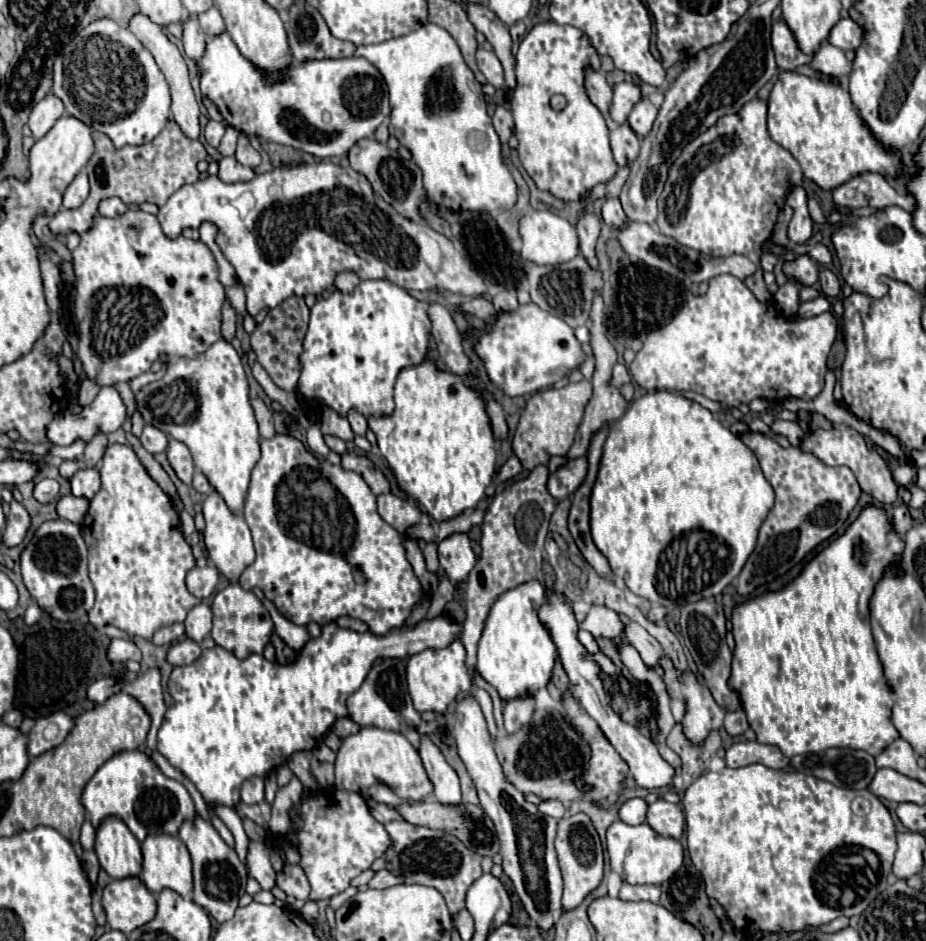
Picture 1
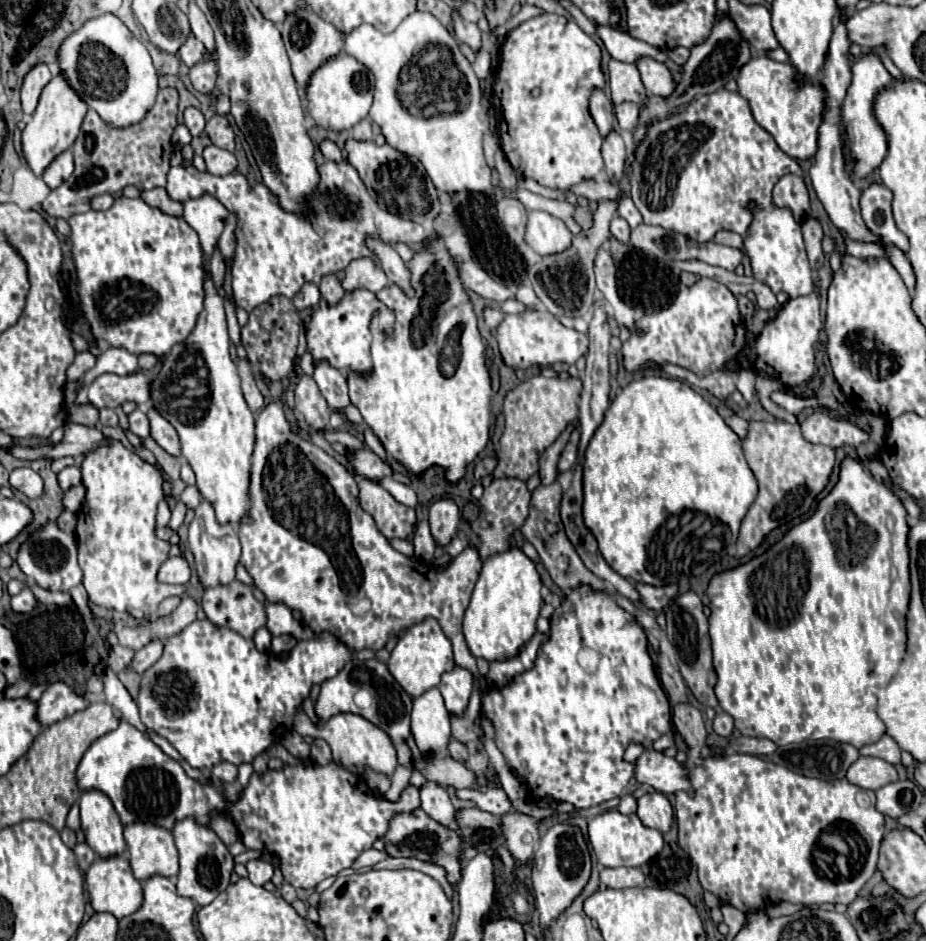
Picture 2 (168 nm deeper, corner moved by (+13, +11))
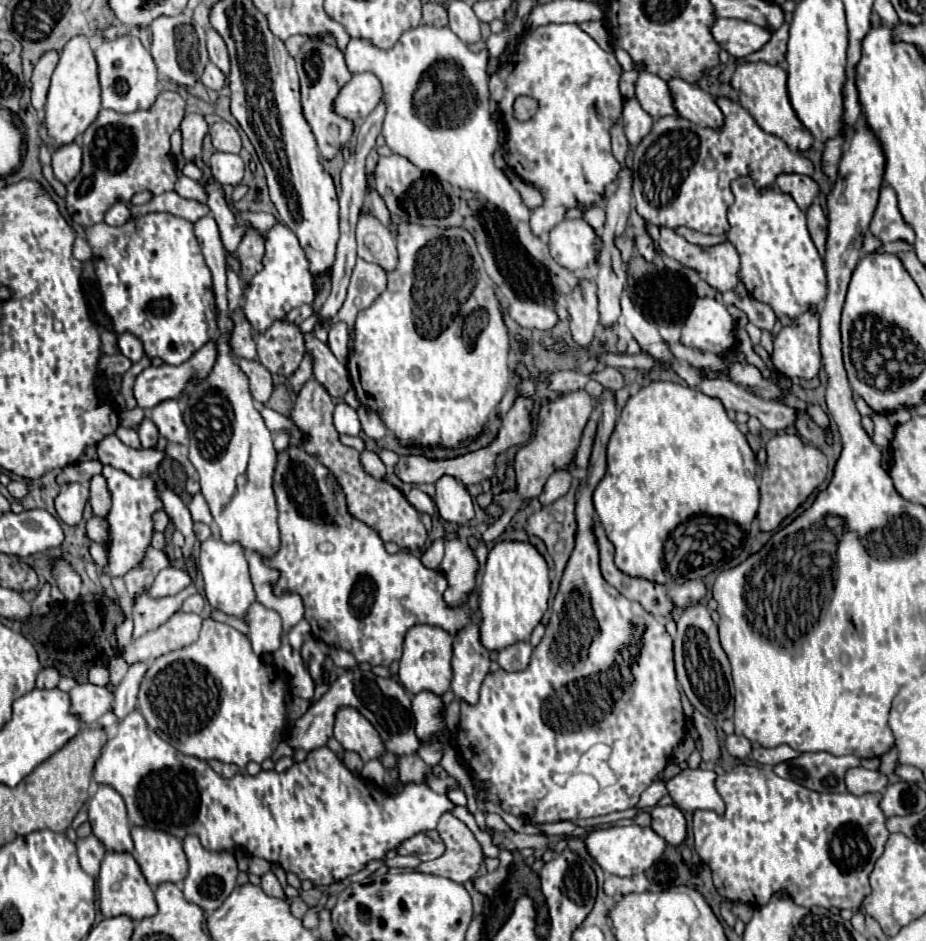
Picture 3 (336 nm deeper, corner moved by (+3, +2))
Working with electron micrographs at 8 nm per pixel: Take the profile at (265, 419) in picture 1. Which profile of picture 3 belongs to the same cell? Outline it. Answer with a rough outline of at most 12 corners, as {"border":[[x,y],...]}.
{"border":[[239,361],[249,391],[265,403],[273,391],[271,373],[259,361]]}

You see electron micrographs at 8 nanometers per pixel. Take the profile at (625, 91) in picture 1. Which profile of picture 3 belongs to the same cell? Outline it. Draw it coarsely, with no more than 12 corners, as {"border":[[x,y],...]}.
{"border":[[639,75],[635,97],[653,119],[679,117],[667,81]]}

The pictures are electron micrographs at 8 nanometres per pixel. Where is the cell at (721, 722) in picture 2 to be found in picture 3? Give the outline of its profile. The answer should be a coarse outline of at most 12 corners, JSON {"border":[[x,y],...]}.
{"border":[[729,735],[725,747],[737,759],[751,755],[751,741]]}

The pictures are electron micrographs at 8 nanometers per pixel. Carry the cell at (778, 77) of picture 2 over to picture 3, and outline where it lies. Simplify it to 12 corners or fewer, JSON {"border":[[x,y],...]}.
{"border":[[763,61],[741,63],[729,85],[757,125],[807,151],[787,73]]}

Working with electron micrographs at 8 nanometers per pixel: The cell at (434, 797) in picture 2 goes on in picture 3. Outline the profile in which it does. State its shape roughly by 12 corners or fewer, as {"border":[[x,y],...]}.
{"border":[[451,813],[439,819],[445,853],[417,871],[469,881],[485,859],[479,841]]}

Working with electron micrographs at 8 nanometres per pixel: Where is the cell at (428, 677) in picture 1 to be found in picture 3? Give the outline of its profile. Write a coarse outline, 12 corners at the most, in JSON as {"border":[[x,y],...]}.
{"border":[[433,625],[405,633],[399,681],[443,695],[453,637]]}

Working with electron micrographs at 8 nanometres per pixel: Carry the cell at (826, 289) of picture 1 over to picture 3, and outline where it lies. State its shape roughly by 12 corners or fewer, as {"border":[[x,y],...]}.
{"border":[[811,203],[807,227],[817,251],[825,253],[827,217],[819,203]]}

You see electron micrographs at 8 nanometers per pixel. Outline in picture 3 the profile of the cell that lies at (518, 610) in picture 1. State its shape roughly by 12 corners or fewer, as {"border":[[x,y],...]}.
{"border":[[499,541],[481,579],[481,643],[527,641],[549,601],[543,555]]}

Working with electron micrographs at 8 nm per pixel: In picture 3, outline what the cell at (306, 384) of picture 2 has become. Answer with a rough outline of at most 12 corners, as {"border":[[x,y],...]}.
{"border":[[311,377],[291,421],[331,470],[355,519],[385,543],[421,549],[419,511],[341,445],[335,403]]}

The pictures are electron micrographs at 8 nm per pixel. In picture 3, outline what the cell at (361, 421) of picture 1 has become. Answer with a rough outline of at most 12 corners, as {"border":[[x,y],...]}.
{"border":[[313,333],[305,351],[313,377],[331,397],[351,387],[349,371]]}

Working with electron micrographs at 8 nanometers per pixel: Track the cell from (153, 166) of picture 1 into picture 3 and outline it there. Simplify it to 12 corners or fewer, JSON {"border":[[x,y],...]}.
{"border":[[177,91],[147,111],[101,109],[81,135],[67,183],[73,223],[103,221],[139,191],[178,179],[169,137],[185,115]]}

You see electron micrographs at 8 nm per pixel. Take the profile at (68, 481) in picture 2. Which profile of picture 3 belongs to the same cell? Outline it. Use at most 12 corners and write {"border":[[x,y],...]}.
{"border":[[81,483],[61,489],[55,511],[67,525],[83,519],[89,489]]}

